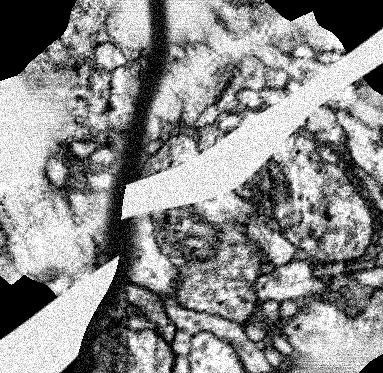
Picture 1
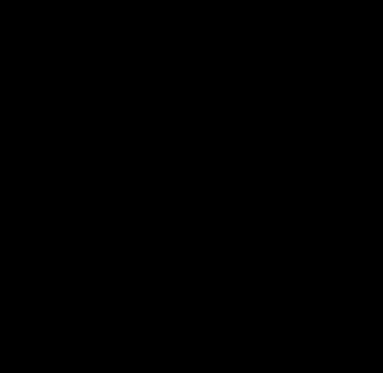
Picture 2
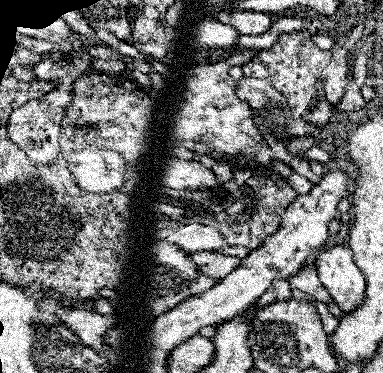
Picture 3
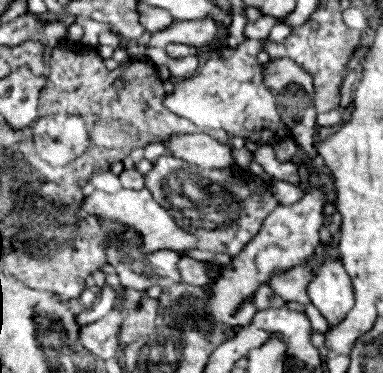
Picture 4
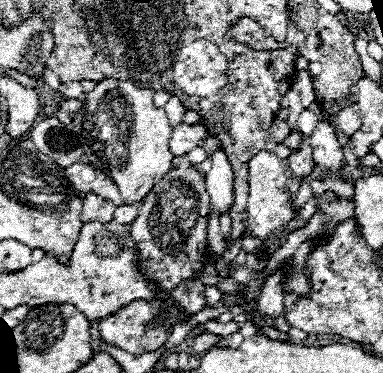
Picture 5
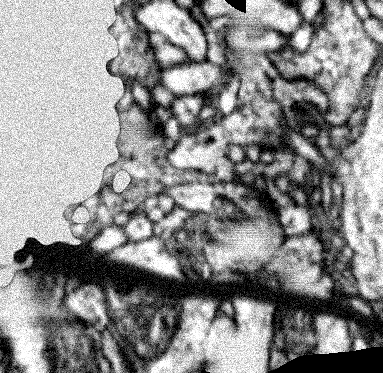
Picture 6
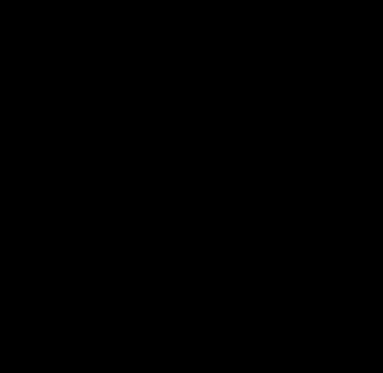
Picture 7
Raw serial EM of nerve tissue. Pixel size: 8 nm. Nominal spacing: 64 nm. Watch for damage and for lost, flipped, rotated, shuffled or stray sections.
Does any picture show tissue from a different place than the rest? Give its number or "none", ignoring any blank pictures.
none

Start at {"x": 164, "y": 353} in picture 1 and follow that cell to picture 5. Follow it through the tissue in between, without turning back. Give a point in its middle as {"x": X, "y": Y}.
{"x": 50, "y": 341}

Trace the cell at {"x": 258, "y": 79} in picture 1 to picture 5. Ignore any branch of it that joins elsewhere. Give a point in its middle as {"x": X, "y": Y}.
{"x": 348, "y": 121}

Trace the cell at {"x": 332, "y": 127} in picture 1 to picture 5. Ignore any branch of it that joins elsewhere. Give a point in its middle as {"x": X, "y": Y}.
{"x": 325, "y": 149}

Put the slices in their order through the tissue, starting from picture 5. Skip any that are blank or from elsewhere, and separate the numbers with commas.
5, 6, 4, 3, 1

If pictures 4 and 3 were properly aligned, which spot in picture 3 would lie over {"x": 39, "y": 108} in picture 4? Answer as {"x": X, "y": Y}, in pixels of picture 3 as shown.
{"x": 67, "y": 137}

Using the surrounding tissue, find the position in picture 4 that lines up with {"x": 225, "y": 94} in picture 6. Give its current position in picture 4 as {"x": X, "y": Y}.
{"x": 212, "y": 47}

